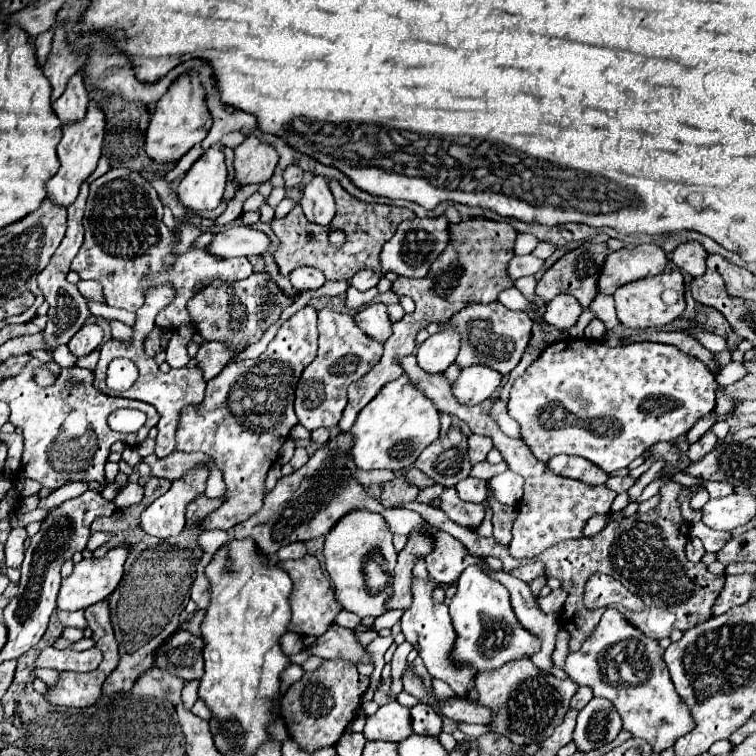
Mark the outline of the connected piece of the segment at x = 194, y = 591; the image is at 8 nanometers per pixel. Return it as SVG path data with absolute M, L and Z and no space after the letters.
M205 553L203 559L197 565L197 579L191 587L191 599L201 607L207 609L209 607L209 579L205 577L205 565L209 565L209 561L213 559L213 555Z

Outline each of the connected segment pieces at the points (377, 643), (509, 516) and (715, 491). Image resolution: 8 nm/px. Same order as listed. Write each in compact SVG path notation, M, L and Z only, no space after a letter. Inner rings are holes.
M391 636L387 637L377 637L374 639L369 645L368 649L370 649L370 653L372 655L372 663L374 666L374 671L370 676L370 684L367 688L367 691L363 694L361 703L365 703L373 700L374 691L379 684L381 673L385 665L384 654L390 645L394 642Z
M489 491L489 503L491 503L491 509L493 509L493 537L499 543L507 545L511 541L511 527L513 527L513 521L517 517L517 509L497 503L493 499L491 491Z
M705 481L705 489L709 491L711 497L727 497L733 493L733 485L729 483L711 483L711 481Z

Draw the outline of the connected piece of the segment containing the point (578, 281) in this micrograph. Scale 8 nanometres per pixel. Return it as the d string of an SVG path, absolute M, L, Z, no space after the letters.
M585 241L581 247L569 251L553 267L549 267L543 273L543 277L539 279L537 289L535 289L537 297L543 299L545 303L549 303L555 295L569 293L569 295L573 295L581 303L583 309L587 309L591 305L591 301L597 297L597 277L601 273L601 267L603 267L603 261L605 261L607 253L609 251L607 251L607 245L605 243L595 245L595 243L589 243L589 241Z

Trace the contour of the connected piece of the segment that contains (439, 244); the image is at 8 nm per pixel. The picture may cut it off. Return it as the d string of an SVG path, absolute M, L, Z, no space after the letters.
M437 217L437 219L413 219L413 221L403 221L395 235L383 245L381 249L381 267L377 271L373 269L361 269L355 273L355 277L351 281L327 281L323 287L316 291L304 291L295 302L287 307L281 314L279 321L275 322L269 329L263 334L262 338L254 344L248 346L248 358L245 359L257 359L261 355L271 340L275 337L280 326L288 320L293 314L305 307L307 302L320 296L334 297L344 294L349 287L355 287L357 291L367 291L371 287L377 287L379 279L385 277L387 273L397 273L397 275L403 275L403 277L425 277L425 273L429 273L429 265L445 251L445 245L449 243L449 221L447 217Z

